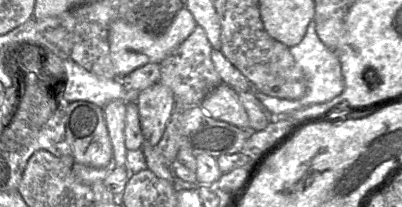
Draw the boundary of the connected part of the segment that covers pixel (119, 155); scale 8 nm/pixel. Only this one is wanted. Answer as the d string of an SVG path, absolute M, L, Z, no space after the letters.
M113 100L106 104L103 112L111 139L115 165L116 167L125 167L127 154L124 137L126 103L123 100Z

